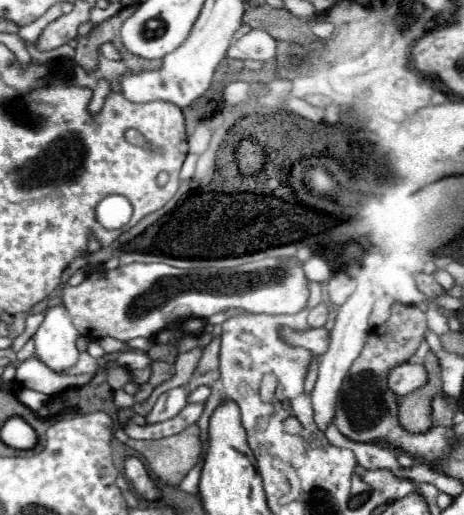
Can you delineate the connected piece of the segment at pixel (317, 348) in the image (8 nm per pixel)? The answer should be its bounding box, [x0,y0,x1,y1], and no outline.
[281,327,329,355]

